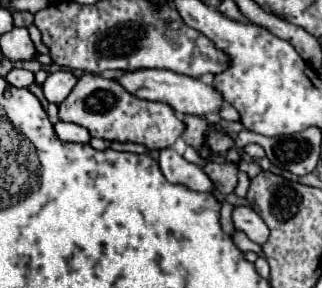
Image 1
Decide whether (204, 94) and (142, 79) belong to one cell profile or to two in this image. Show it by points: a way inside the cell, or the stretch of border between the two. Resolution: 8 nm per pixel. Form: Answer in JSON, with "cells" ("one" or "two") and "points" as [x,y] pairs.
{"cells":"one","points":[[172,89]]}

